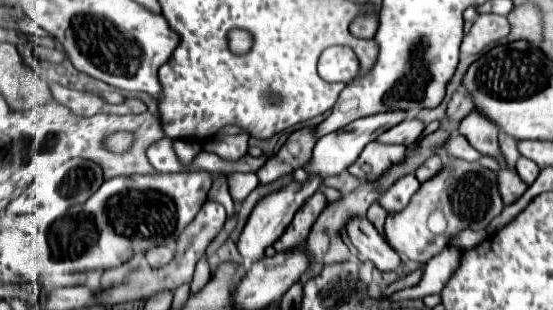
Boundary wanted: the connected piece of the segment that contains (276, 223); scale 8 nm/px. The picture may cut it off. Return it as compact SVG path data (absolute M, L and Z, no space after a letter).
M311 178L307 184L299 184L299 182L291 182L289 186L281 188L279 192L273 192L269 196L265 196L263 200L259 200L259 204L253 208L241 236L239 236L239 242L237 242L237 250L239 254L249 260L249 262L255 262L255 260L261 260L265 258L265 248L273 246L281 234L287 230L289 222L293 220L295 212L301 208L301 204L311 198L315 194L315 190L319 188L321 184L321 178Z

